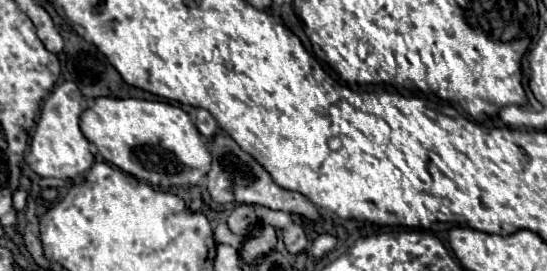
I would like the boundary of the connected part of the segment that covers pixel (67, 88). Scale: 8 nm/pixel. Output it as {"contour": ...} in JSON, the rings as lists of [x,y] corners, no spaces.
{"contour":[[[65,81],[57,85],[47,101],[43,103],[41,117],[37,121],[37,129],[31,139],[31,151],[27,155],[29,167],[41,177],[57,177],[57,179],[77,179],[93,165],[93,153],[89,149],[87,137],[81,133],[81,113],[85,107],[81,105],[81,91],[73,81]]]}

